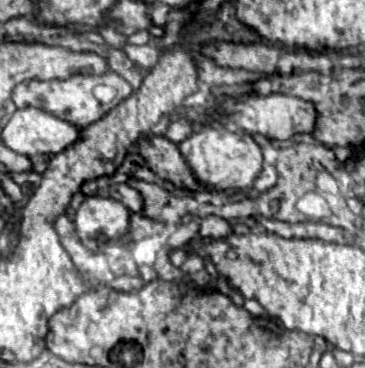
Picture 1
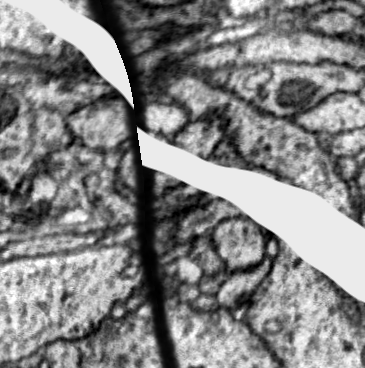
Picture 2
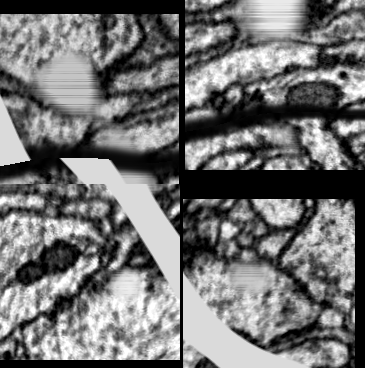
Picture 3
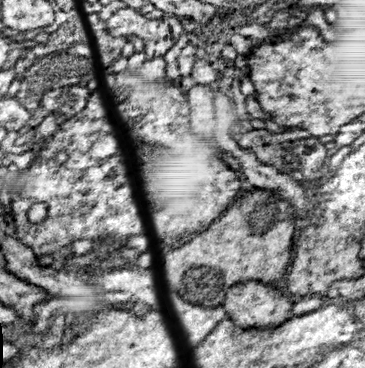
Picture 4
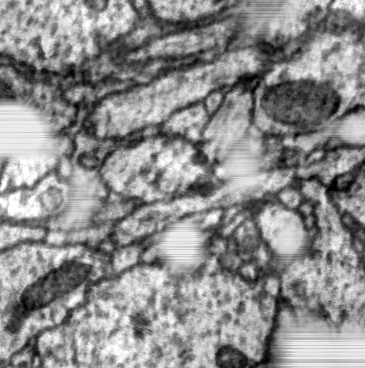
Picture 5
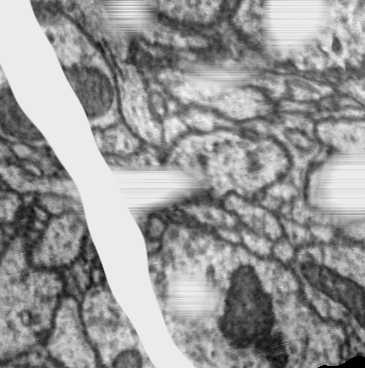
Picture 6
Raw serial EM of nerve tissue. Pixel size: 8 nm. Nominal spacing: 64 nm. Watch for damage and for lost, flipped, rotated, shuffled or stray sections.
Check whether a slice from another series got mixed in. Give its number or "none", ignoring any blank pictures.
4

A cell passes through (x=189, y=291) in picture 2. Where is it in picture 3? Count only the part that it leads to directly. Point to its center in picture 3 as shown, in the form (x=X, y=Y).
(x=229, y=249)

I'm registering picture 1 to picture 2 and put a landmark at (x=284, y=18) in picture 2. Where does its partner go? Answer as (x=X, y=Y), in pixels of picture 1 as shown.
(x=77, y=31)

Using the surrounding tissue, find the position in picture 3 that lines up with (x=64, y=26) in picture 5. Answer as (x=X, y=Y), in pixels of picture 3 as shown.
(x=74, y=49)

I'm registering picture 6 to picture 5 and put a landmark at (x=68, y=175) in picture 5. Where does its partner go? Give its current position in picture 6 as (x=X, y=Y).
(x=324, y=161)

